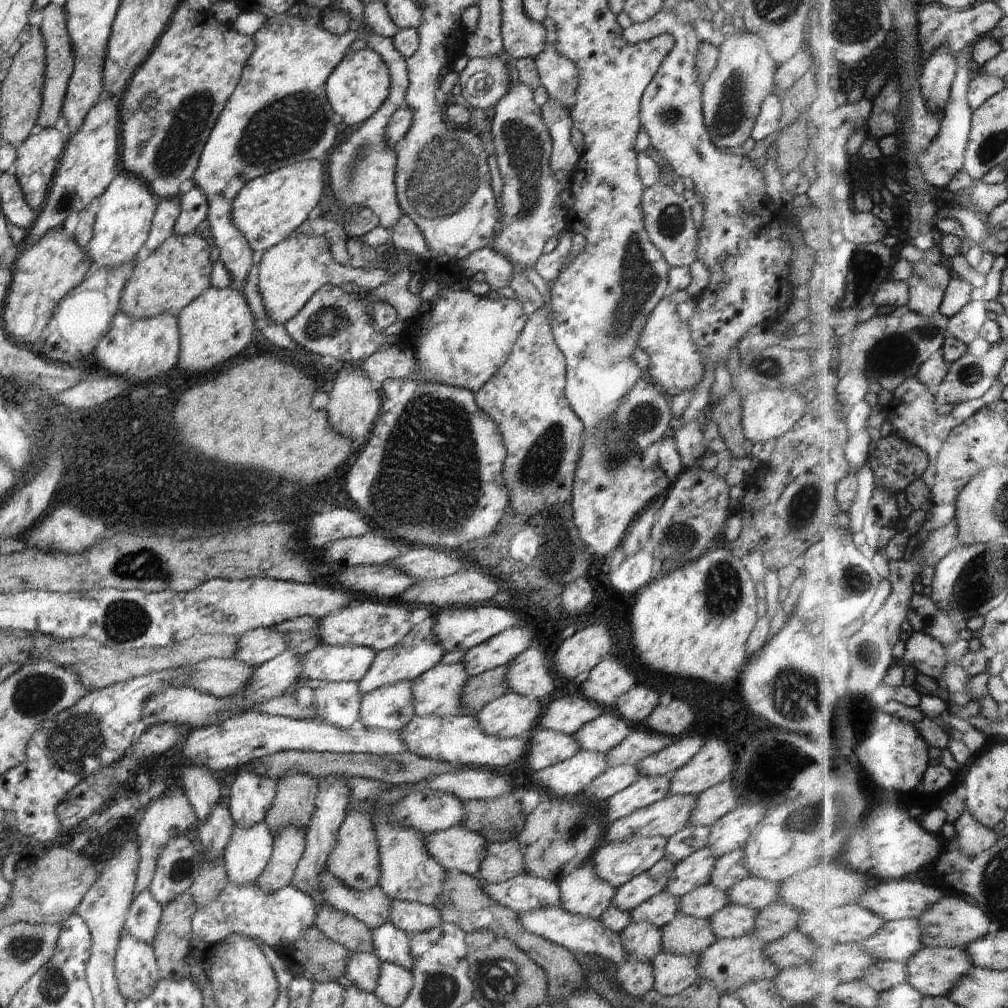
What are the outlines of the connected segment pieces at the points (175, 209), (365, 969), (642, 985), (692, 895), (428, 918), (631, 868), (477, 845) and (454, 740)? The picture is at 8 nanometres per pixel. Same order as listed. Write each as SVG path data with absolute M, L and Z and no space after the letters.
M170 196L170 198L159 201L145 242L143 255L154 252L167 238L173 235L180 207L178 196Z
M351 953L345 976L360 990L374 993L380 976L380 963L381 960L374 953Z
M626 960L617 966L617 984L630 997L642 998L650 989L654 989L654 973L646 961Z
M708 882L685 894L680 899L679 910L686 916L709 919L728 903L727 892L716 888L712 883Z
M392 901L389 922L408 935L423 933L443 922L436 907L408 901Z
M644 837L630 842L601 843L591 853L589 862L602 880L618 888L664 859L667 842L664 837Z
M462 825L424 834L426 851L446 871L458 871L477 876L484 855L487 854L487 840L477 832Z
M466 714L444 715L443 717L414 715L399 733L408 751L437 761L460 760L461 767L506 766L510 762L518 760L522 754L526 754L528 751L527 735L507 739L496 735L487 735L477 724L476 717Z

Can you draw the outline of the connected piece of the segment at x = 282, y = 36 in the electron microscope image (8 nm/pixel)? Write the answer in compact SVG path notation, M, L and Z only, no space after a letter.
M301 1L294 3L286 12L266 19L264 26L252 37L255 40L255 51L244 65L240 82L207 138L193 176L195 184L208 199L207 219L220 254L219 259L230 273L232 284L240 292L251 271L253 251L231 219L235 196L247 182L263 174L297 162L322 158L322 154L326 154L336 142L337 118L328 102L325 84L330 73L346 55L348 46L357 40L357 32L350 28L343 35L333 35L322 27L323 18L325 13Z

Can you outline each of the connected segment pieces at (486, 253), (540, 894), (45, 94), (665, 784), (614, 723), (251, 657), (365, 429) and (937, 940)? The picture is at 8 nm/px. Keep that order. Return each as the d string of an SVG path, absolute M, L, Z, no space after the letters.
M484 247L468 254L461 261L458 261L458 264L462 268L464 276L471 278L476 275L490 280L494 284L492 288L494 291L499 289L499 285L506 288L513 278L513 264L502 254L497 253L490 247Z
M526 872L501 883L486 883L481 879L480 882L492 900L517 914L562 906L561 890L553 879L533 877Z
M50 3L42 10L43 21L39 26L45 42L45 71L42 89L42 104L37 118L38 129L53 127L58 118L62 116L64 97L68 81L73 71L74 55L69 32L67 29L67 16L65 9L57 4Z
M642 777L634 784L616 793L606 800L605 817L608 822L614 822L619 818L628 816L635 810L646 808L652 803L668 796L669 778Z
M606 711L587 722L572 736L579 750L605 755L632 732L631 726L628 720L620 717L615 711Z
M273 628L254 629L238 636L233 657L255 669L286 649L287 640L283 633L278 633Z
M356 364L344 365L334 376L331 390L328 391L329 402L325 408L330 418L330 424L337 433L350 439L353 449L363 444L375 425L381 411L382 396L380 391L372 389L368 380Z
M950 896L942 902L938 902L934 908L930 908L930 912L926 912L926 916L920 918L922 920L922 928L924 928L924 944L934 947L958 947L966 948L966 950L972 948L972 945L977 940L988 937L990 932L990 918L986 916L986 912L964 900L964 898L958 898L958 896Z

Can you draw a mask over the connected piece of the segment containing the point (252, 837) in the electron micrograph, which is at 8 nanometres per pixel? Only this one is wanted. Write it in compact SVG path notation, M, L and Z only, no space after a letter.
M264 821L251 827L233 826L227 851L223 856L230 884L256 884L273 855L273 839Z

